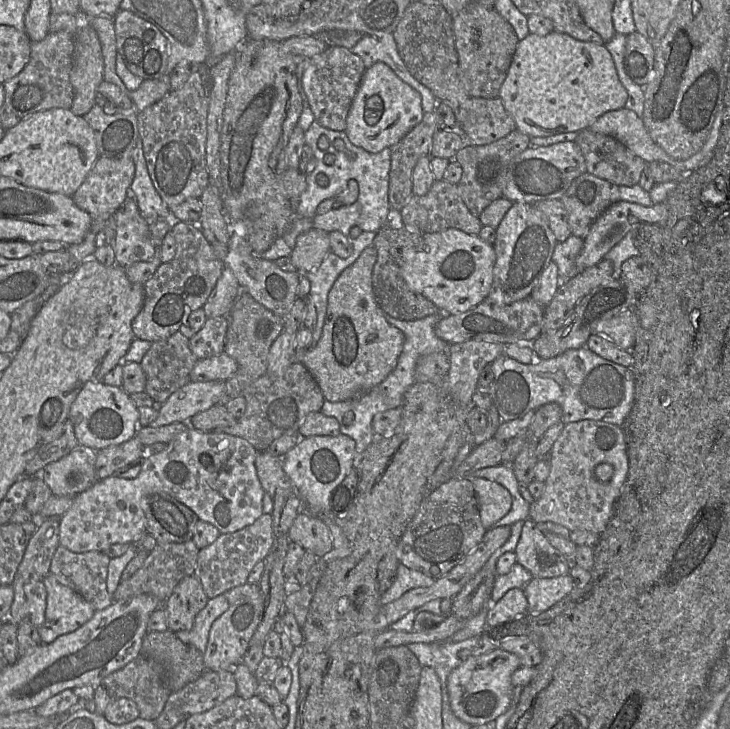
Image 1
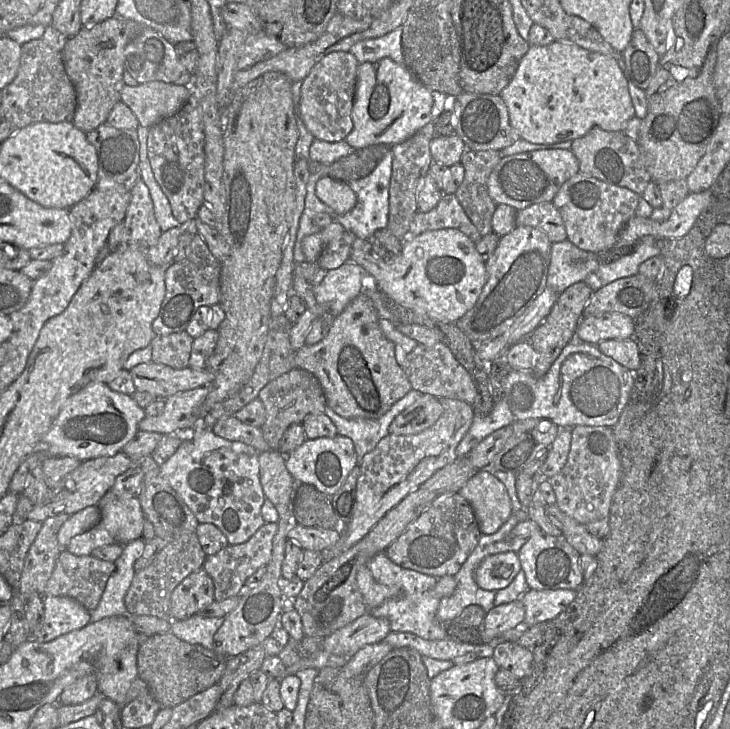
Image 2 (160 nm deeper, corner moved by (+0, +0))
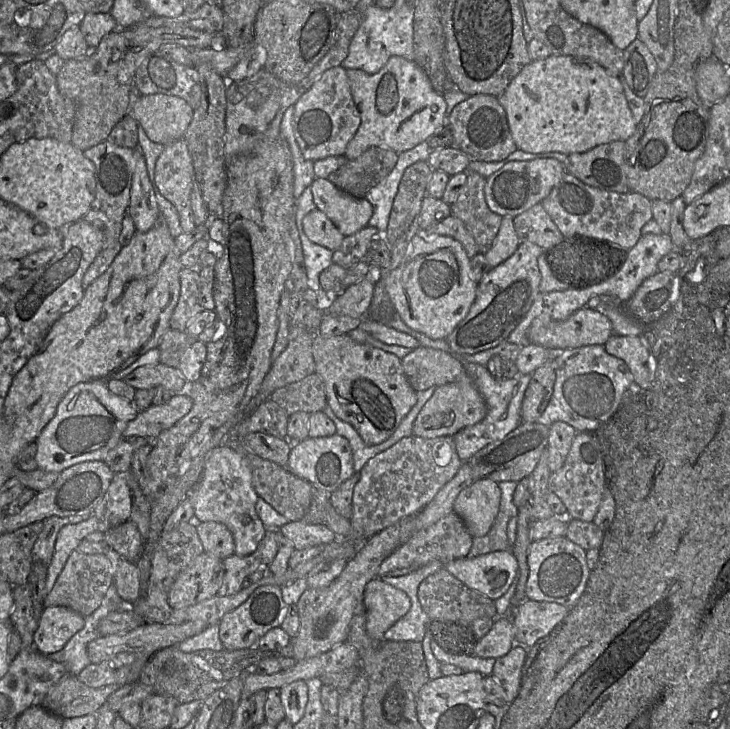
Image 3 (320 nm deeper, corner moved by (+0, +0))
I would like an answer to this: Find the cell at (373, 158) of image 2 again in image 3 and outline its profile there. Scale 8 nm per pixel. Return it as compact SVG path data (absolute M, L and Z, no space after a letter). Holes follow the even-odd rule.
M372 146L355 159L347 160L329 175L329 180L342 191L356 198L366 198L367 193L378 185L395 167L399 153L380 146Z

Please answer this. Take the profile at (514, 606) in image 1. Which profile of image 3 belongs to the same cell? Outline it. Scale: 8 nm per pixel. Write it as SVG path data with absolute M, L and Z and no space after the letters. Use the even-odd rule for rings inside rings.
M498 616L491 629L480 638L474 648L474 655L481 658L504 656L516 644L512 616Z

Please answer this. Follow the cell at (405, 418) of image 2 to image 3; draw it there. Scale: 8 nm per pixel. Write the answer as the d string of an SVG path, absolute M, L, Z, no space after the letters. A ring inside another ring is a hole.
M467 375L457 382L437 387L413 423L413 435L423 438L453 436L461 429L482 421L487 414L484 398Z

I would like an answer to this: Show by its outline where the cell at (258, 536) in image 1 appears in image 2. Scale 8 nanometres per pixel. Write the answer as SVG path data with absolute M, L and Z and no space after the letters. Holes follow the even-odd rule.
M264 523L246 542L227 545L217 553L206 556L202 568L214 584L214 601L238 596L244 590L246 579L258 568L268 564L272 554L273 538L278 530L277 523Z

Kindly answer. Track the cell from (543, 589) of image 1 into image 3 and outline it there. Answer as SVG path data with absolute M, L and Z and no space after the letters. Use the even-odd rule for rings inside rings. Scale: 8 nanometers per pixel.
M525 599L517 605L513 615L516 644L533 646L564 619L568 611L559 603Z

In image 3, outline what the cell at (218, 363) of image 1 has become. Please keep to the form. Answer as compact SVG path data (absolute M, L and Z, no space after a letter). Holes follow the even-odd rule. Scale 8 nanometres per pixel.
M162 363L138 367L123 380L135 389L164 387L174 393L184 392L188 384L177 367Z

